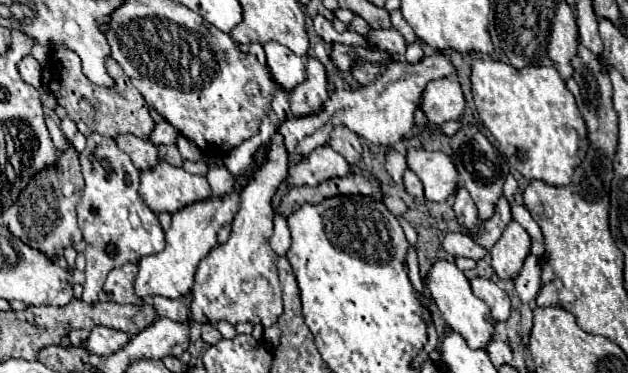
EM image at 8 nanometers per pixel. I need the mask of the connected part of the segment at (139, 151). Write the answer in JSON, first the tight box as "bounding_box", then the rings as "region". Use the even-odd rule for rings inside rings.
{"bounding_box":[116,135,158,171],"region":[[[118,135],[116,143],[140,171],[146,171],[158,165],[158,149],[150,141],[136,139],[134,135]]]}

